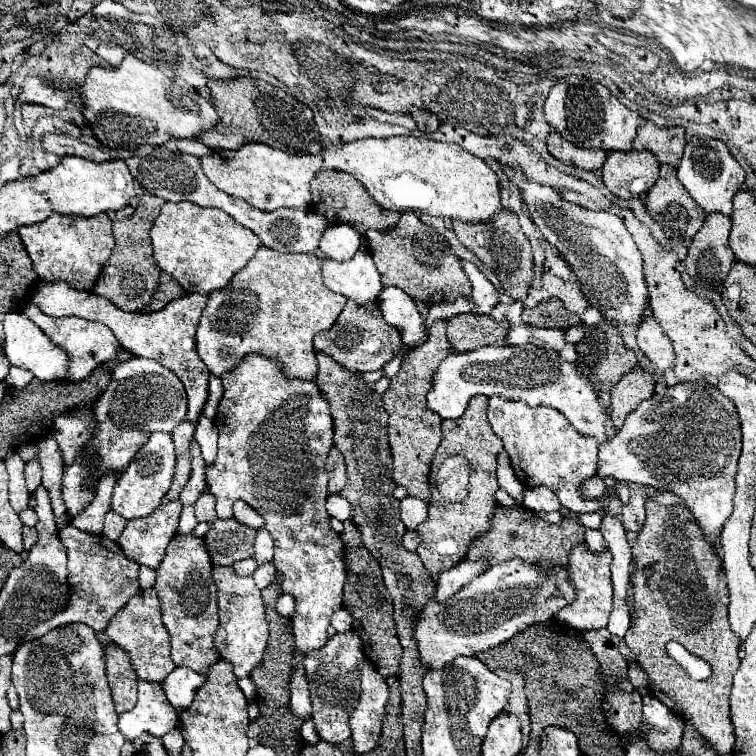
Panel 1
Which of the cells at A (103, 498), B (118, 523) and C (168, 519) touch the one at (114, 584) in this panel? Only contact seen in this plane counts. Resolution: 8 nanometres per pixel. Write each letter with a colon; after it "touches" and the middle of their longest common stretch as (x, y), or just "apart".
A: touches (83, 530)
B: touches (109, 538)
C: touches (126, 556)

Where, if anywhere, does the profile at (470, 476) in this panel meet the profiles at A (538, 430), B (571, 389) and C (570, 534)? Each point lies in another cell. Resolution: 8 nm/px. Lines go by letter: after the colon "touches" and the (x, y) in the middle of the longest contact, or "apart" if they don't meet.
A: touches (490, 424)
B: touches (467, 407)
C: touches (481, 533)

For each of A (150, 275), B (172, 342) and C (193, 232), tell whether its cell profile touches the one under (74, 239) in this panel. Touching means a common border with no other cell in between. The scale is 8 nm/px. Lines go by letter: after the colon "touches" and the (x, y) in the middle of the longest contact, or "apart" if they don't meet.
A: touches (108, 258)
B: touches (69, 284)
C: apart

